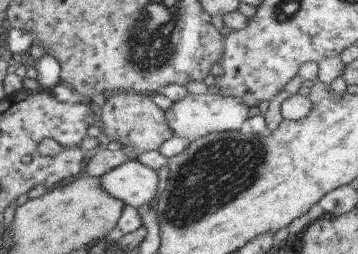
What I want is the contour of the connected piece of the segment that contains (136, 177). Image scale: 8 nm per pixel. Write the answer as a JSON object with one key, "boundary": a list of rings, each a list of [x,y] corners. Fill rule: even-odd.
{"boundary":[[[131,160],[99,179],[103,180],[105,191],[127,205],[136,208],[147,205],[159,193],[159,173],[147,165]]]}

